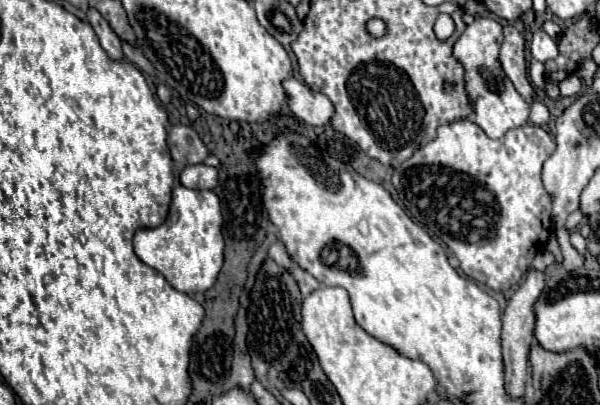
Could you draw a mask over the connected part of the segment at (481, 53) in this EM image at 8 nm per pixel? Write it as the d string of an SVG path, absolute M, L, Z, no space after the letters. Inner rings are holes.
M478 17L478 19L474 19L474 23L470 23L466 27L466 31L458 37L458 41L454 43L454 49L452 49L452 55L464 67L464 83L466 83L468 97L472 101L474 123L490 139L498 139L508 129L524 125L528 121L528 113L530 113L528 103L522 99L522 95L518 95L516 87L510 83L510 79L506 79L506 73L502 71L502 65L498 59L502 39L504 39L504 33L502 33L502 25L498 21L488 19L488 17Z

